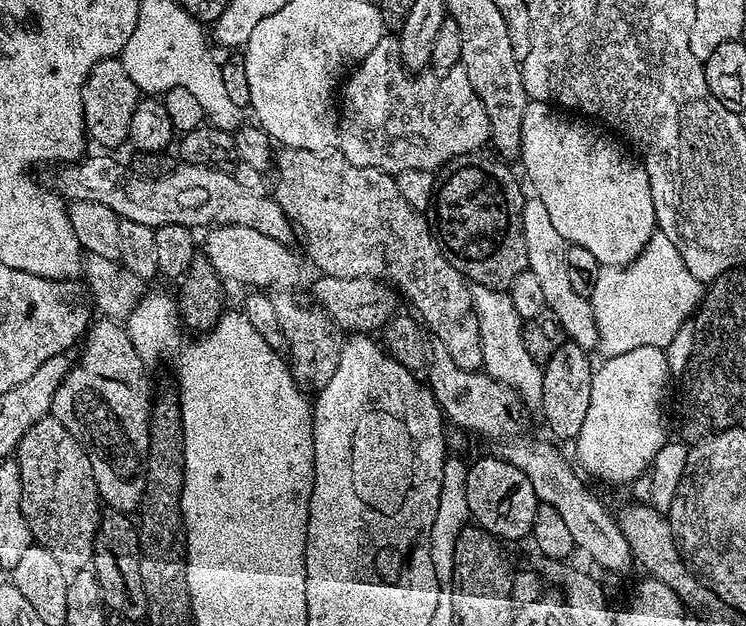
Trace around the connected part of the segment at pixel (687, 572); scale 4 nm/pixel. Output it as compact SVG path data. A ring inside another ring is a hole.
M629 503L622 507L620 512L617 511L616 517L623 537L630 546L633 561L648 571L646 573L651 579L665 582L687 607L704 606L712 610L721 608L722 601L717 598L715 592L711 591L691 569L688 569L687 561L679 550L677 537L674 536L667 517L647 503Z

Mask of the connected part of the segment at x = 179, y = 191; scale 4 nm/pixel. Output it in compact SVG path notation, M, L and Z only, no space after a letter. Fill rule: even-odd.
M88 154L75 162L64 162L53 167L56 169L47 180L52 191L68 202L102 202L102 206L110 206L110 210L114 210L121 220L142 222L142 226L155 229L186 226L199 230L218 224L250 226L250 230L258 230L258 234L266 234L266 238L274 238L286 245L293 243L294 226L275 198L263 196L265 193L260 190L246 190L246 186L241 186L231 171L181 163L163 178L142 178L134 174L127 163L119 164L112 157L115 155L100 155L104 156Z

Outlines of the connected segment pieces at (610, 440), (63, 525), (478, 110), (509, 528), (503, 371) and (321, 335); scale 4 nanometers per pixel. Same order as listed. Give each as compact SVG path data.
M638 346L626 354L609 356L592 374L590 406L574 447L580 464L608 484L631 485L646 470L666 442L664 391L668 388L668 355L663 348Z
M49 414L42 417L22 438L14 453L16 465L20 468L22 480L22 514L32 531L35 543L42 545L66 570L84 570L92 563L92 555L96 549L96 531L100 525L102 501L98 494L98 486L94 482L94 466L90 466L90 458L80 445L80 440L62 426L56 417Z
M386 34L366 54L366 58L351 69L352 76L343 81L342 99L338 104L340 139L338 151L354 166L377 168L389 174L404 171L439 170L456 156L467 152L479 152L489 143L492 131L490 118L466 78L462 67L449 68L443 74L436 70L424 70L417 80L411 80L400 60L400 42L395 35Z
M503 455L480 456L468 464L466 474L466 502L469 517L479 527L485 528L492 536L501 541L520 540L531 537L534 518L538 514L540 499L534 494L534 486L530 486L530 478L518 470Z
M472 284L470 288L472 311L478 318L478 330L482 342L482 368L508 388L512 388L525 405L534 410L540 408L542 398L542 378L544 370L534 363L530 354L526 354L526 346L522 342L522 321L518 310L514 310L514 302L507 292L490 290L481 284Z
M280 290L271 299L275 317L278 318L285 334L286 356L290 361L294 382L301 392L315 394L321 392L326 382L330 382L334 370L338 370L342 333L319 304L315 302L307 304L306 301L299 300L296 294L292 290Z

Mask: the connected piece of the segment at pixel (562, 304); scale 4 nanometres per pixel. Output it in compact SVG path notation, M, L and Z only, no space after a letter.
M534 194L525 195L522 206L522 234L526 238L526 258L528 259L527 271L538 277L544 297L546 297L547 311L554 313L558 322L562 322L562 330L565 337L571 343L582 346L585 350L592 350L599 345L600 335L596 319L592 313L592 301L582 294L574 294L570 282L568 260L566 254L569 250L569 243L558 234L554 227L542 198Z

